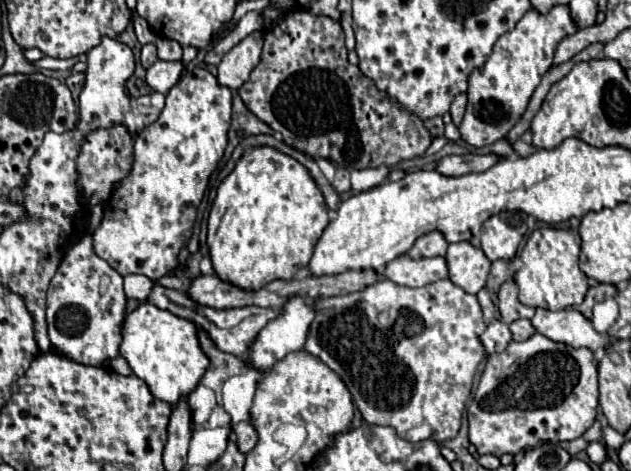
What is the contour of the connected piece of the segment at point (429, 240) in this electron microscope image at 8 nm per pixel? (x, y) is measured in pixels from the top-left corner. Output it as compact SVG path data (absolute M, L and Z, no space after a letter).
M433 230L429 234L423 234L415 240L413 248L409 250L409 256L413 258L429 258L429 256L445 256L447 252L447 240L439 230Z

